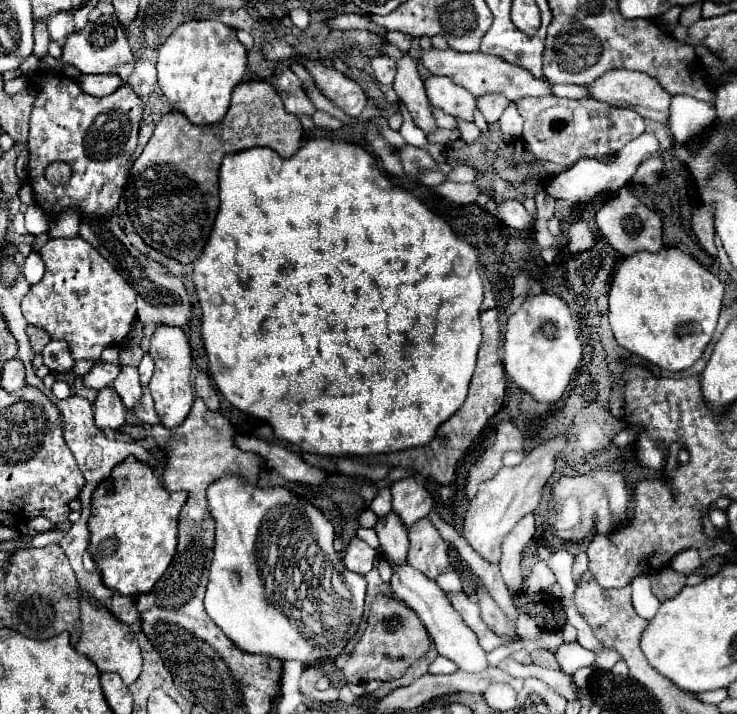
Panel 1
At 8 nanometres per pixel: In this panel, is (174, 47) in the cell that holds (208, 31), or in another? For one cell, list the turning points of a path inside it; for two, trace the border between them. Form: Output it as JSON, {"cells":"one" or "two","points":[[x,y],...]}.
{"cells":"one","points":[[192,42]]}

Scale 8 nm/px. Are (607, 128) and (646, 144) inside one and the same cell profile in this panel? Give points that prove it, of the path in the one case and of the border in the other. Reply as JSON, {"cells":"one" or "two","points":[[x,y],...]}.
{"cells":"two","points":[[608,158],[614,157],[630,141],[636,140],[646,132]]}

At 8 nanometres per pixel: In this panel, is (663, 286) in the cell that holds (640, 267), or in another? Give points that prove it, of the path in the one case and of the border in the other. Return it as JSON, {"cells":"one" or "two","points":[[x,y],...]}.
{"cells":"one","points":[[654,271]]}

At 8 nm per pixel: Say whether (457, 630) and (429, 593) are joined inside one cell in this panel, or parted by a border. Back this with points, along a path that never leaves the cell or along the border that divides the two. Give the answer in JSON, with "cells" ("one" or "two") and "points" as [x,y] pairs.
{"cells":"one","points":[[437,614]]}

